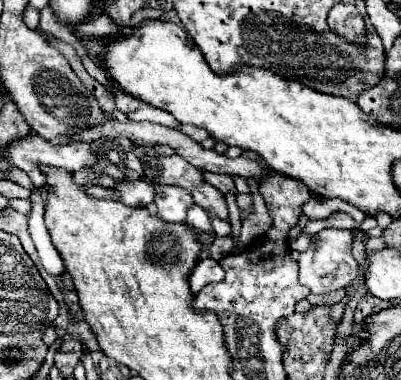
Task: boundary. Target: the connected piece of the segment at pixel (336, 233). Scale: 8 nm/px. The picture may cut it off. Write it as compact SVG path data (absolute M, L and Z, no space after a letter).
M323 229L319 231L309 249L299 255L299 283L309 287L311 293L323 295L341 287L349 287L359 273L359 265L351 255L353 245L353 231L345 229Z

